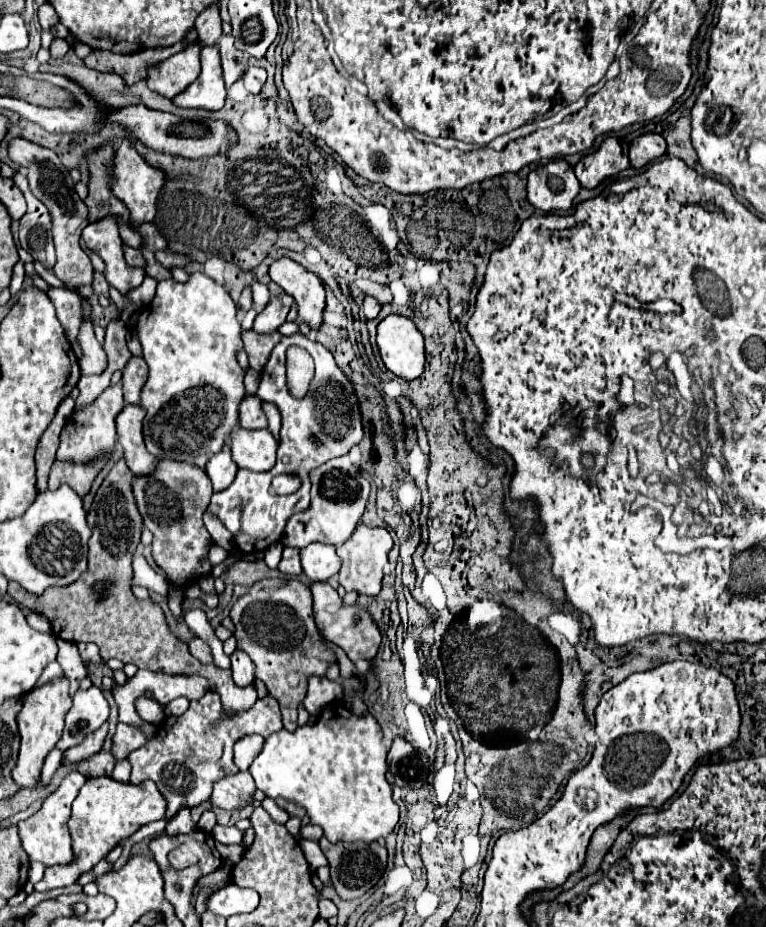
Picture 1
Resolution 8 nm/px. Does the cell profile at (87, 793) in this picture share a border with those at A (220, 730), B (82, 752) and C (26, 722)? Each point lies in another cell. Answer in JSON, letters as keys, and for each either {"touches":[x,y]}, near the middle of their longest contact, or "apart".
{"A":{"touches":[158,791]},"B":"apart","C":"apart"}

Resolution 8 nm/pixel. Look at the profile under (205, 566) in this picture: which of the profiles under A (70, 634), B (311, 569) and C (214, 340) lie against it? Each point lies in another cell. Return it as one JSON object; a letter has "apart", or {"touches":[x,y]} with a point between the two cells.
{"A":{"touches":[136,502]},"B":"apart","C":{"touches":[176,460]}}

